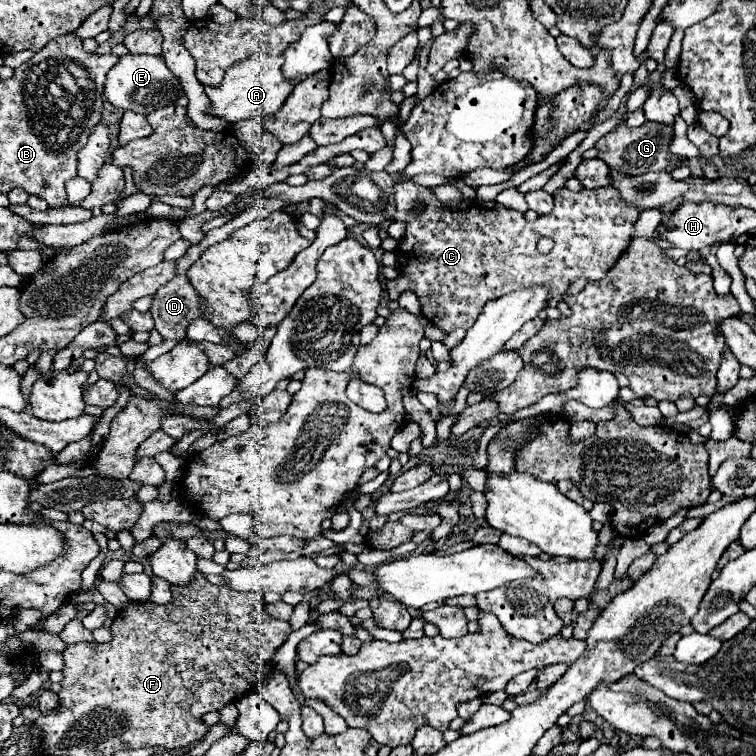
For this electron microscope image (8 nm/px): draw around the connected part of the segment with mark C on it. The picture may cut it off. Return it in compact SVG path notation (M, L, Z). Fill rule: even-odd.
M413 180L395 182L395 220L405 220L409 222L409 226L399 246L401 276L387 282L389 298L397 300L403 290L413 290L419 296L423 316L441 330L453 332L455 328L471 328L471 324L475 324L479 312L489 300L501 298L513 290L543 284L549 296L555 298L563 296L569 290L571 282L575 282L577 278L601 280L607 274L607 270L613 268L619 254L629 246L633 238L633 222L639 216L637 208L627 206L613 186L581 192L561 188L553 194L553 198L555 208L551 214L539 216L535 222L527 222L521 212L505 208L497 202L459 200L451 204L441 204L429 188L417 186ZM417 198L427 202L421 212L415 212ZM541 236L549 236L555 242L549 254L537 252L537 240Z

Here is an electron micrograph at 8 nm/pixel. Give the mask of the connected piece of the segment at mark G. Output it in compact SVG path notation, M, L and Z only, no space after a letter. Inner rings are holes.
M645 122L639 128L627 128L619 126L617 130L605 134L595 146L599 148L599 158L607 162L609 168L619 170L621 174L637 176L643 172L661 172L667 170L673 154L669 150L669 144L673 140L673 126L669 124L655 124L655 122Z

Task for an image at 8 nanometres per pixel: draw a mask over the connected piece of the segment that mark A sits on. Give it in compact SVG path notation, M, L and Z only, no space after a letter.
M255 54L255 56L249 56L247 60L241 60L239 64L233 64L225 72L219 88L205 88L213 104L211 114L231 124L245 118L263 118L263 116L275 114L283 106L291 90L295 88L295 84L291 84L291 80L283 76L281 66L283 66L283 54L281 56Z

